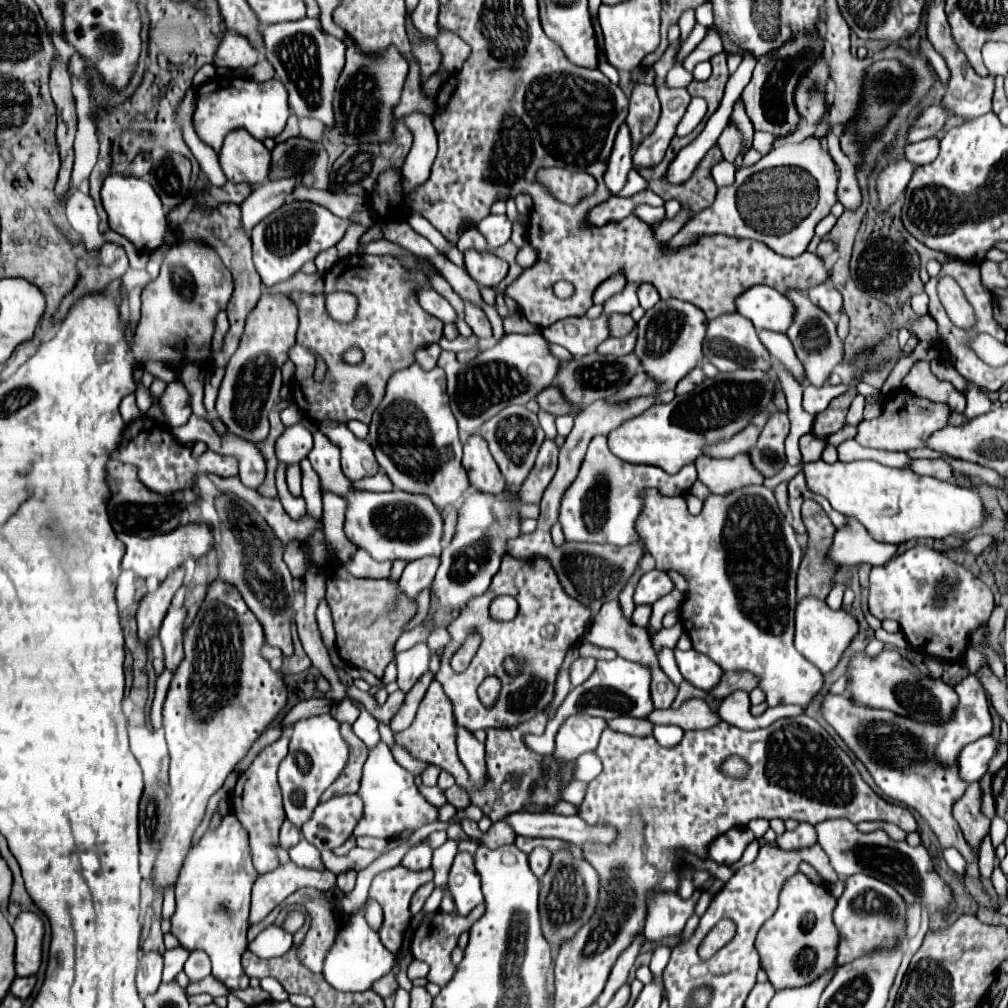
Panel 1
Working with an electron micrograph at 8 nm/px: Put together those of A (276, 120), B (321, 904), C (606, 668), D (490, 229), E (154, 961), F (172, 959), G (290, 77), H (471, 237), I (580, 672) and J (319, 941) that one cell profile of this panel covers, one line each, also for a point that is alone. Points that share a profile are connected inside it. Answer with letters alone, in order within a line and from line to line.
A
B J
C
D
E
F
G
H
I

